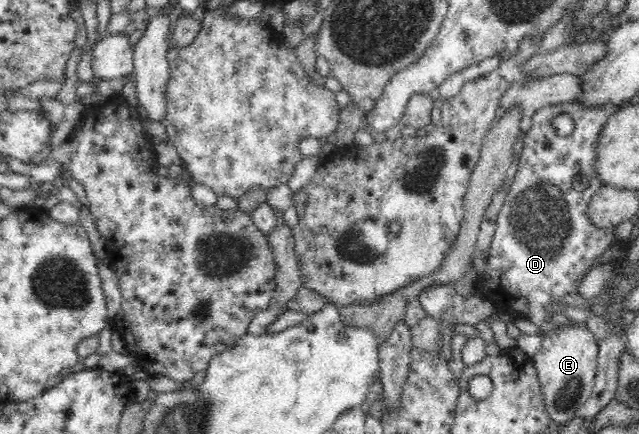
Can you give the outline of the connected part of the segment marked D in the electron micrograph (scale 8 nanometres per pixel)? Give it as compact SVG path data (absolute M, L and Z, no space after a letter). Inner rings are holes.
M574 101L545 105L536 111L523 139L514 179L506 185L508 193L495 222L488 257L477 250L471 257L474 261L471 264L477 277L480 277L477 279L478 292L495 303L497 312L532 321L541 331L540 338L556 331L556 325L550 322L550 316L566 309L566 305L558 303L558 298L578 291L584 275L596 266L598 257L602 257L604 251L614 244L612 237L616 226L600 228L592 224L587 210L593 195L603 186L596 172L596 141L600 139L606 121L616 110L612 104L584 106ZM559 113L567 113L575 124L573 132L564 137L558 136L552 128L552 120Z

